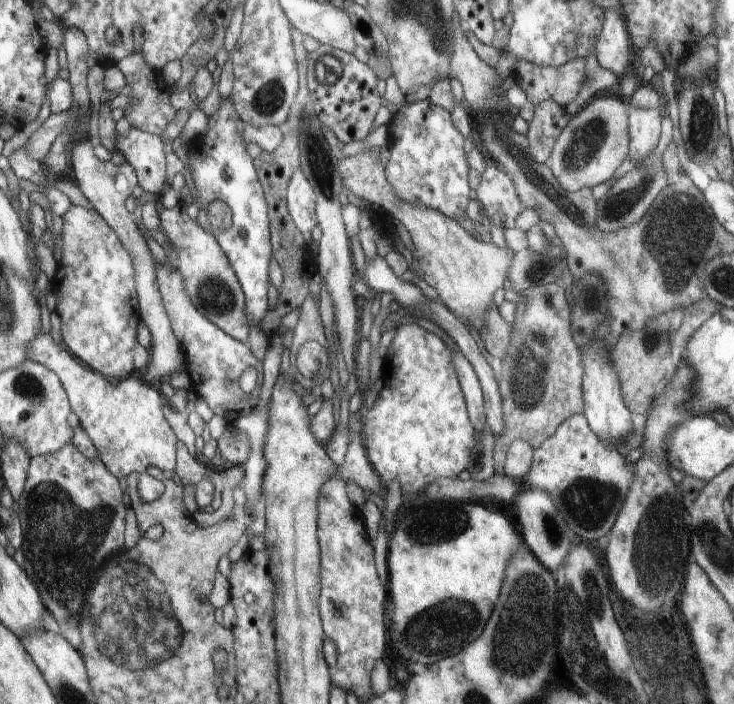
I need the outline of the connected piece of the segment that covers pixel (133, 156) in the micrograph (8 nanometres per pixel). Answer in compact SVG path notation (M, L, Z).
M131 128L129 136L119 136L117 152L121 152L125 160L135 166L139 174L139 186L145 192L151 192L157 198L167 192L169 166L163 136L145 132L143 128Z

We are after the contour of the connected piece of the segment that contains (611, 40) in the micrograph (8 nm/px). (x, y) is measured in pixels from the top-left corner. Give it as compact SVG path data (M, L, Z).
M621 8L609 10L605 18L603 32L599 34L597 46L595 46L595 58L597 62L615 72L619 78L623 78L629 70L629 54L631 54L631 42L629 42L629 32L625 26L625 20L621 16Z

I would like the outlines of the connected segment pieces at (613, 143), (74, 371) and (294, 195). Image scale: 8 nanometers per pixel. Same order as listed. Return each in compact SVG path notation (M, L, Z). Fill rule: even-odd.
M593 98L571 118L559 134L551 158L545 160L559 186L569 192L579 192L581 188L593 188L611 178L629 152L629 114L631 106L617 98Z
M43 332L29 350L35 362L43 362L61 376L81 428L89 434L97 454L113 474L119 478L131 472L143 474L149 466L157 466L163 468L163 472L173 474L177 468L177 442L181 438L163 412L163 406L169 400L161 394L159 386L147 384L139 374L125 378L119 384L109 382L103 372L89 368L69 350L65 342L59 344L53 336L49 336L49 332Z
M297 168L289 178L285 206L307 242L311 238L313 226L317 224L317 210L315 210L317 208L317 194L301 168Z

